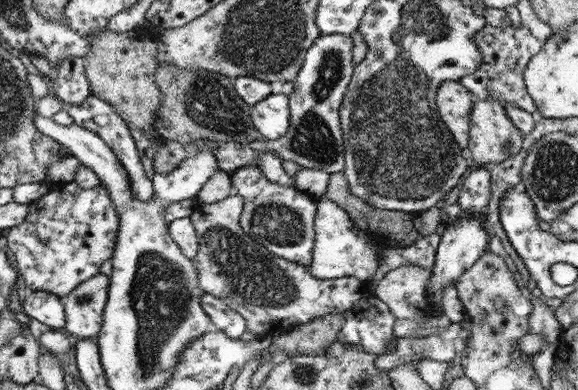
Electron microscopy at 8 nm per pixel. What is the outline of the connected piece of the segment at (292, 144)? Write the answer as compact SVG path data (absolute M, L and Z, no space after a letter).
M326 34L320 36L315 44L307 50L302 68L299 70L298 78L293 82L294 89L288 96L290 98L291 128L288 129L286 136L275 141L252 140L248 143L253 150L279 152L283 160L296 162L301 167L309 169L318 169L328 173L340 172L345 165L344 145L342 139L341 120L339 110L342 106L344 97L352 74L354 66L351 63L353 59L353 38L350 34Z

